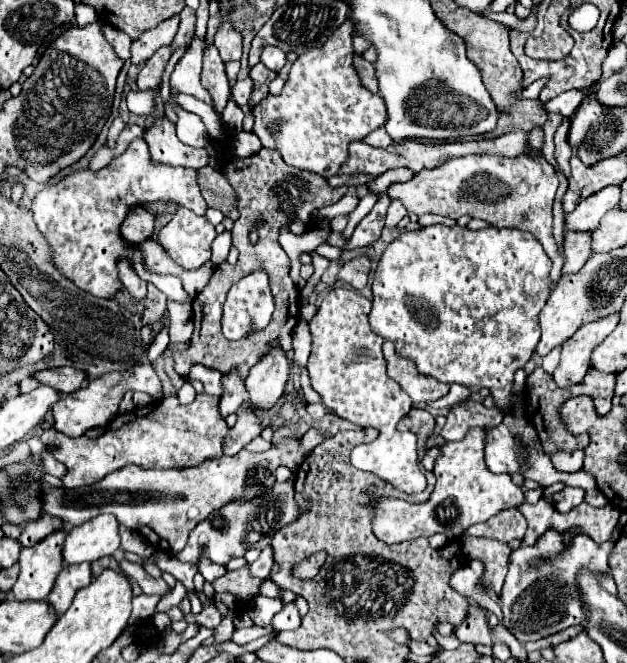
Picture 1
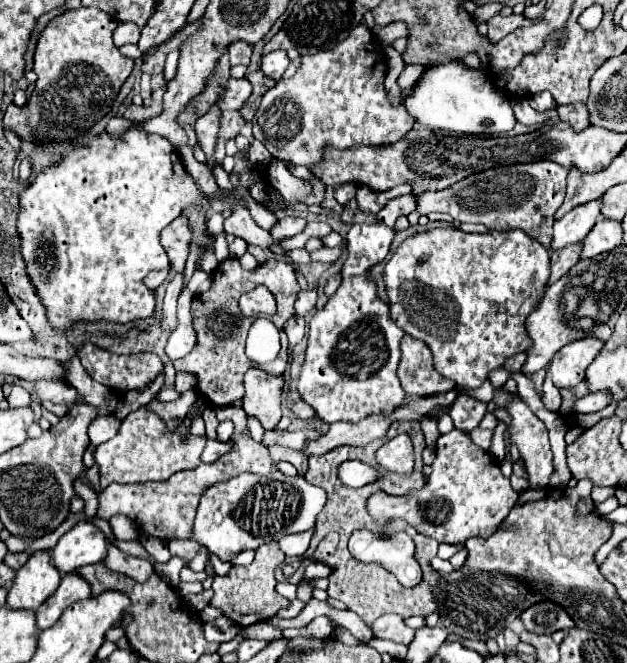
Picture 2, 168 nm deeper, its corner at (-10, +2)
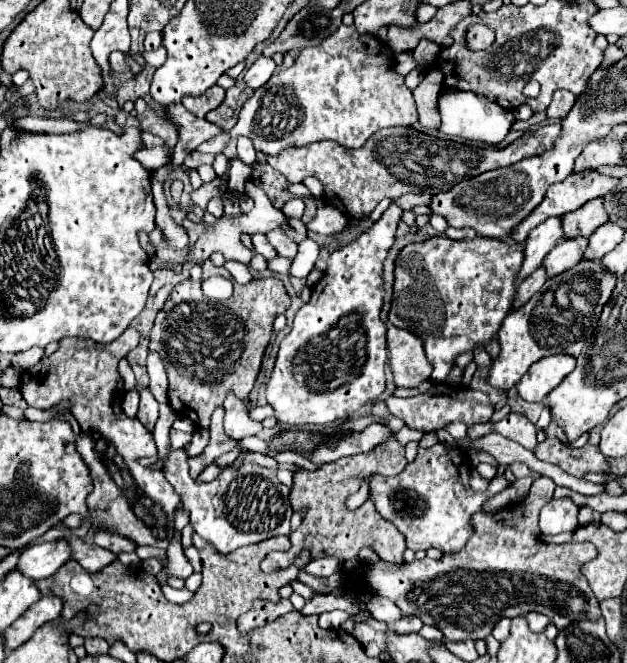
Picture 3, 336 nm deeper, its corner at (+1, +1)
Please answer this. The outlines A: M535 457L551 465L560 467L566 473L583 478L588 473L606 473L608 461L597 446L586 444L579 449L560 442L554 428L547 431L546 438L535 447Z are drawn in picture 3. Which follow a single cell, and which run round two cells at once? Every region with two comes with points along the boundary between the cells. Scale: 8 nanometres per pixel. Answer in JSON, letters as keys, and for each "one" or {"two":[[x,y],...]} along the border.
{"A":"one"}

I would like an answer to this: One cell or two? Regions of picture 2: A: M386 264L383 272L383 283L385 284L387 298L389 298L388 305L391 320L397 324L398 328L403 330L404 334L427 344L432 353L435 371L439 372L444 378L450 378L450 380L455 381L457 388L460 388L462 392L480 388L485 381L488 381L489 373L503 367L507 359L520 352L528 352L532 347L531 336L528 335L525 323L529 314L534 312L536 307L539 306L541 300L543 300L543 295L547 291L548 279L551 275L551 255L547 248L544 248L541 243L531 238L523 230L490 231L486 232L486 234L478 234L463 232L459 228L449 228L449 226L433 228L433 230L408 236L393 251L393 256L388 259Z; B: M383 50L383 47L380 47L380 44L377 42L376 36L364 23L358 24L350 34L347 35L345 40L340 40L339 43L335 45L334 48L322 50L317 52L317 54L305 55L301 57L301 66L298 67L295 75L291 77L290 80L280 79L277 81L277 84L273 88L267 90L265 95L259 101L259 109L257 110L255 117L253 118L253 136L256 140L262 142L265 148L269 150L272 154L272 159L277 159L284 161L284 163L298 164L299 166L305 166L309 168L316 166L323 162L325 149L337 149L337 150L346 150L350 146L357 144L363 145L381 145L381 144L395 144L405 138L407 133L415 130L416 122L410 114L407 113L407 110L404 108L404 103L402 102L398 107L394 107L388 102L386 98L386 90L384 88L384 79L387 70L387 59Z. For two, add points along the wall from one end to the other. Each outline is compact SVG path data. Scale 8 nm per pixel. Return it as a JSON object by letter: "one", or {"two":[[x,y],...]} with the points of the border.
{"A":"one","B":"one"}

